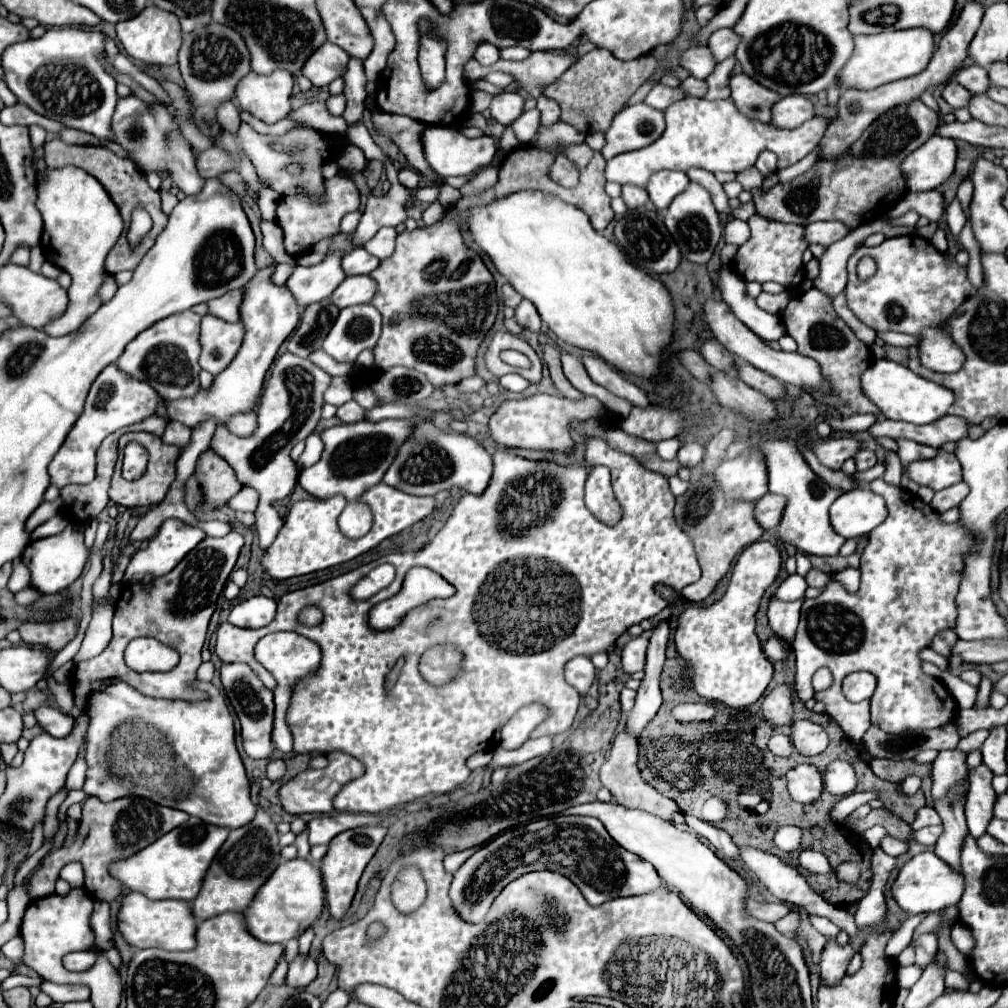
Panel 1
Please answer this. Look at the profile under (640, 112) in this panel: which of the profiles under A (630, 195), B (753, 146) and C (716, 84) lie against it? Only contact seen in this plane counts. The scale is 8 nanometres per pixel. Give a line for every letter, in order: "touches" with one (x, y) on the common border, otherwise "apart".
A: apart
B: touches (648, 144)
C: apart

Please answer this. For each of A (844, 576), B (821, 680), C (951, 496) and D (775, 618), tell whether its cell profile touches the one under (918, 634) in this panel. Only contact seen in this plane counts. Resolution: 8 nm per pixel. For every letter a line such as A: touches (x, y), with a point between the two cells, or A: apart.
A: touches (845, 587)
B: touches (832, 679)
C: touches (933, 509)
D: touches (798, 622)

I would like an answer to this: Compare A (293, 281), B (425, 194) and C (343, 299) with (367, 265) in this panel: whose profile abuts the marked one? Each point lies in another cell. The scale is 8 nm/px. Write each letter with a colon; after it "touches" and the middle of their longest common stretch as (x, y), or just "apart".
A: touches (341, 266)
B: apart
C: touches (358, 274)

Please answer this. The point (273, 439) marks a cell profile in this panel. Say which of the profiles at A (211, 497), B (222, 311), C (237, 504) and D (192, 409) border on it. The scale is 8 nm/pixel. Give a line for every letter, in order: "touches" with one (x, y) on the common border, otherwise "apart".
A: touches (227, 464)
B: apart
C: touches (255, 490)
D: touches (264, 383)

